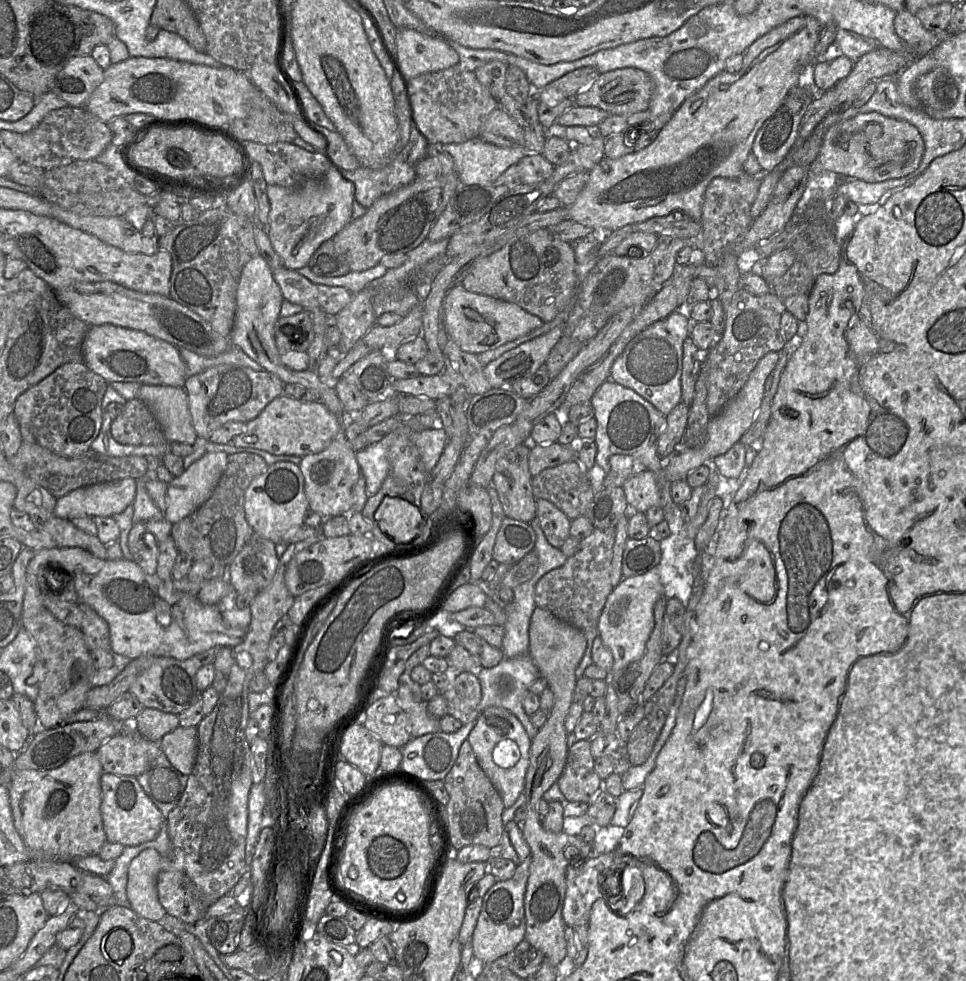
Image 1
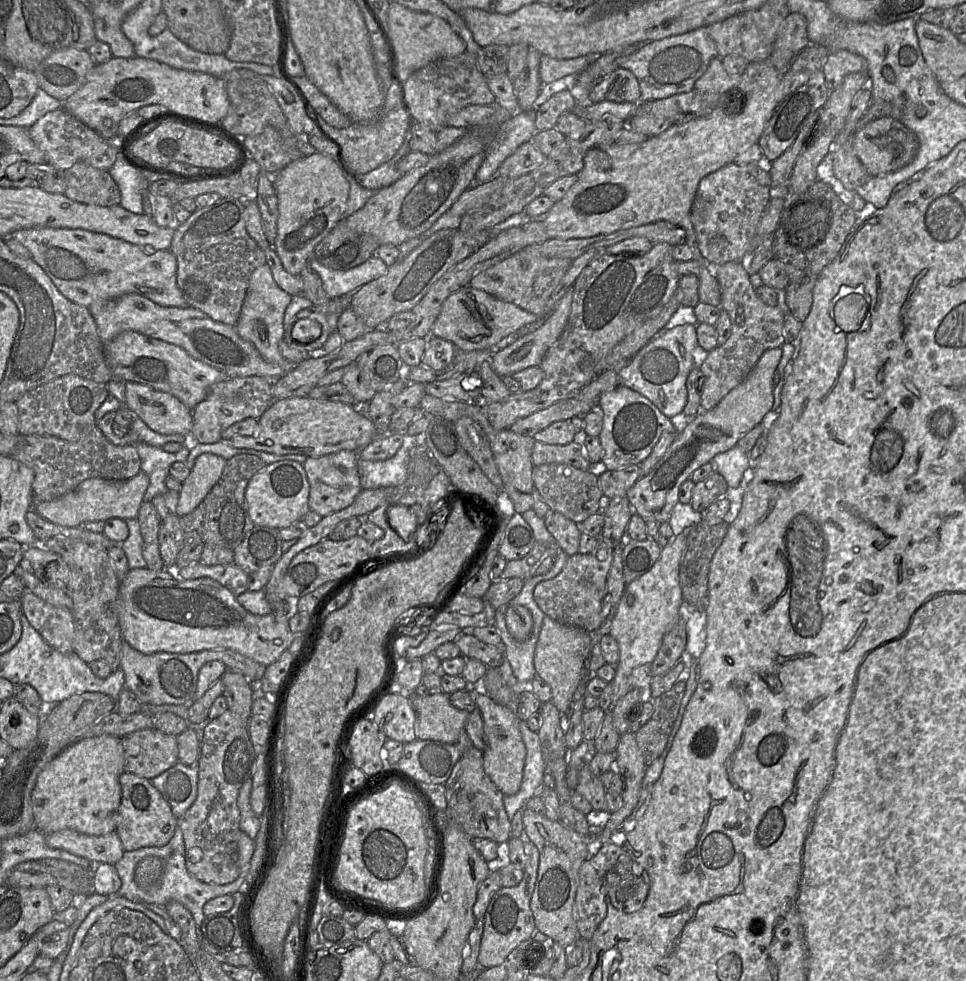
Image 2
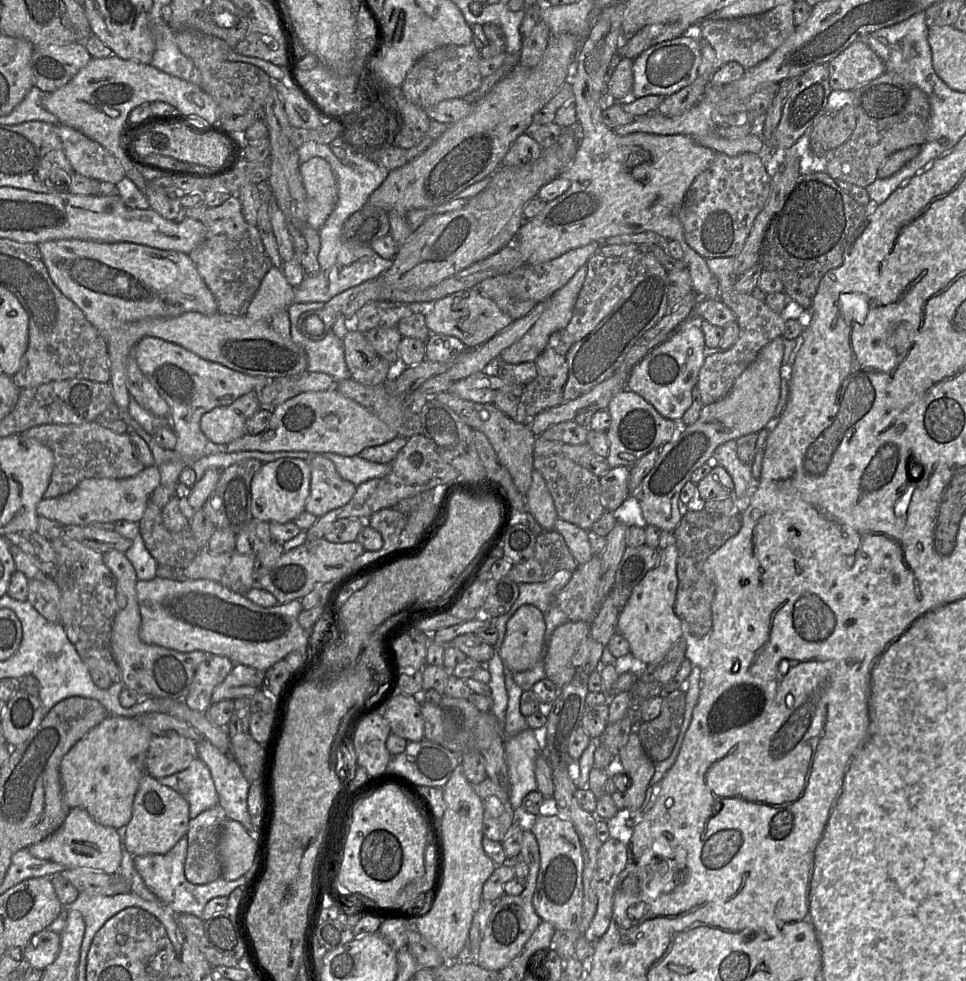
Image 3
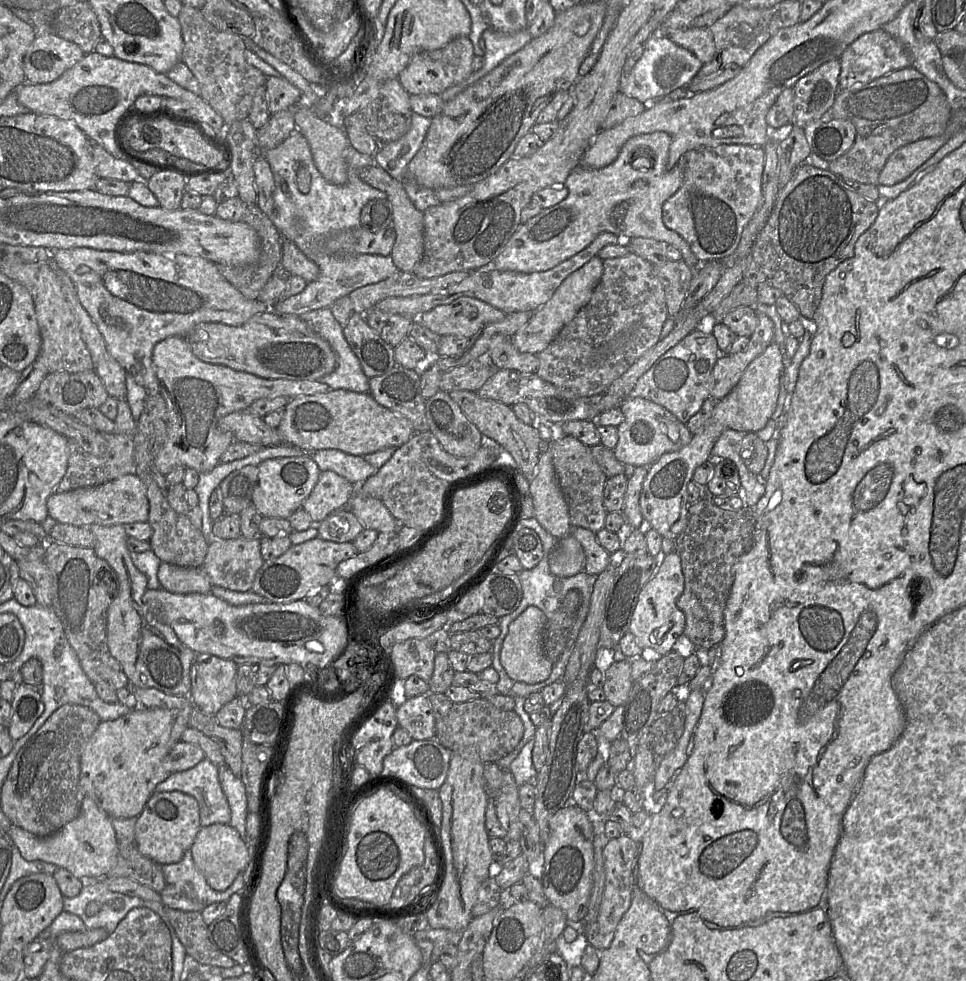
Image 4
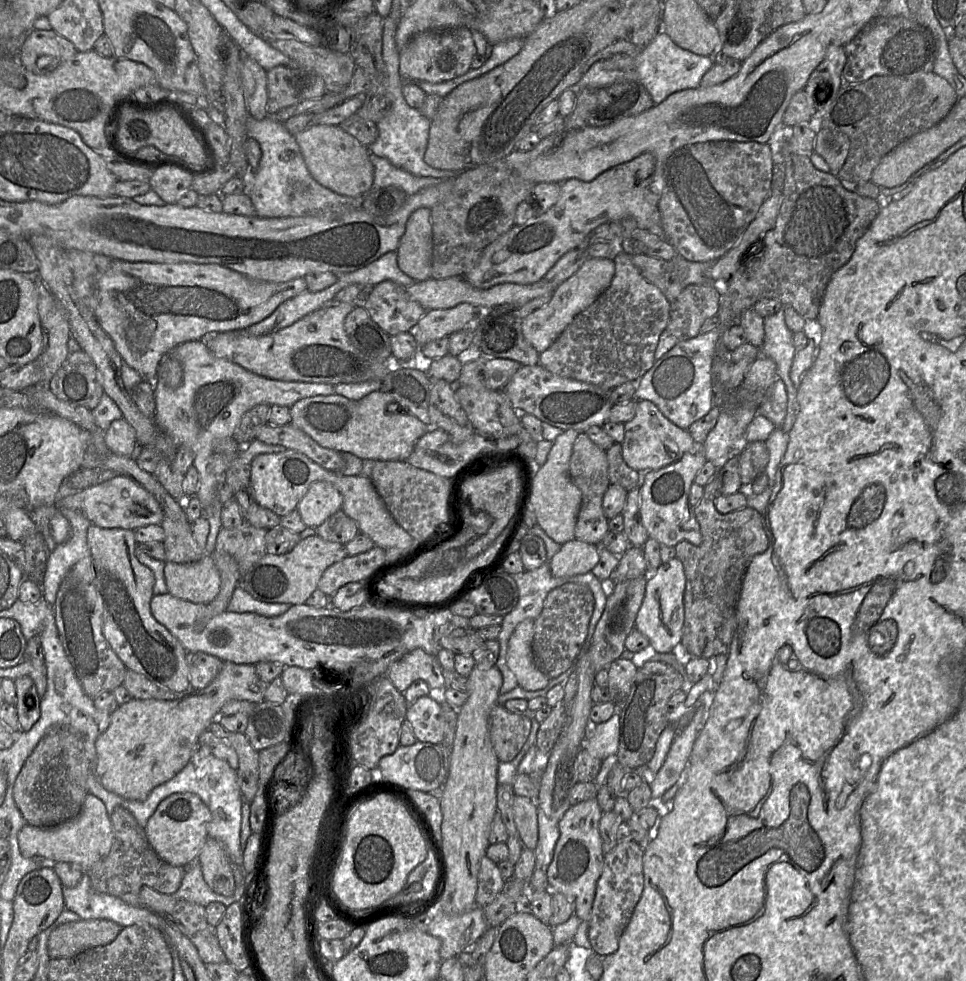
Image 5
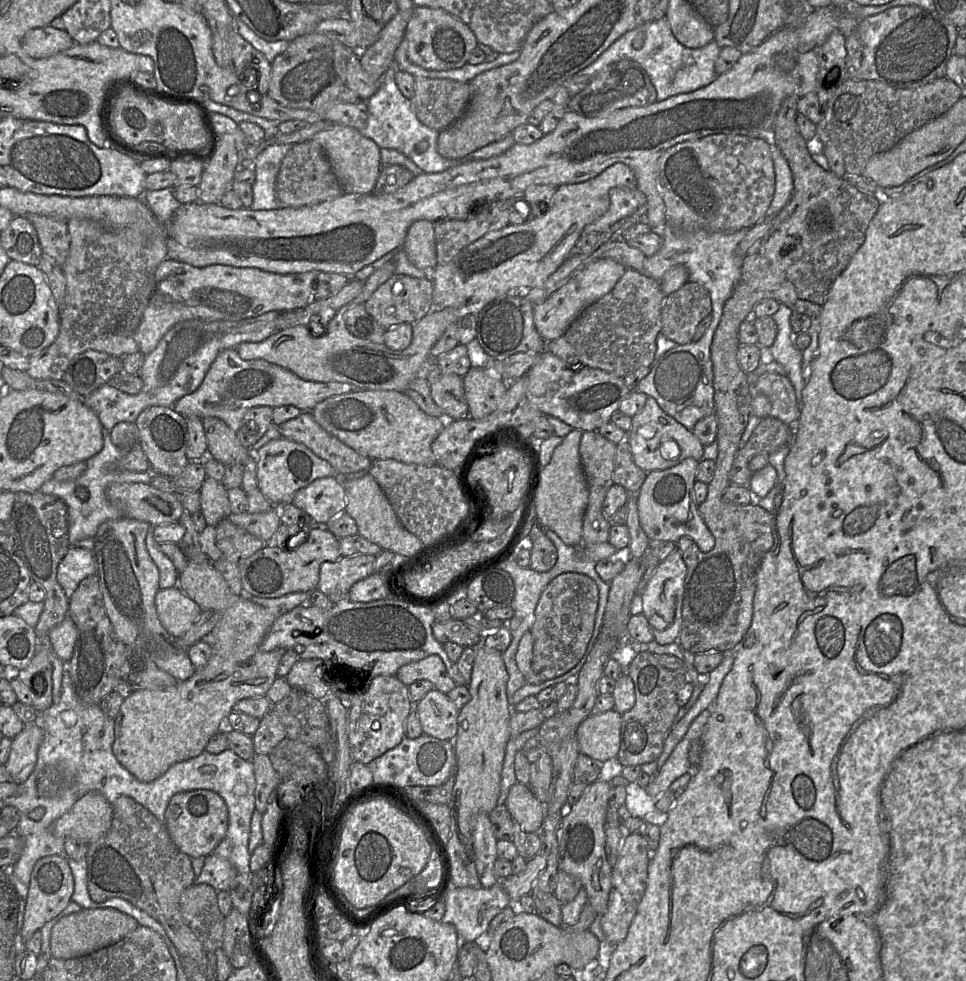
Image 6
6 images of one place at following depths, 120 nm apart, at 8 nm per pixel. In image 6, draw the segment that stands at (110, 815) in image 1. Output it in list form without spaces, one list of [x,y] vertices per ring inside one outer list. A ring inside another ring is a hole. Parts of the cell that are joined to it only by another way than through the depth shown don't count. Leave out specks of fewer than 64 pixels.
[[[198,789],[175,794],[165,811],[164,824],[177,848],[190,858],[213,853],[228,829],[228,810],[223,798],[214,791]]]

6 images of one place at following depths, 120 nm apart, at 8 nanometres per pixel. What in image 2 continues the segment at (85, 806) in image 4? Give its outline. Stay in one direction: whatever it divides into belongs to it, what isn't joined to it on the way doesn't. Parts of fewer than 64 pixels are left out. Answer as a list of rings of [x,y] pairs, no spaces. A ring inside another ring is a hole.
[[[65,829],[45,835],[45,842],[52,849],[65,850],[89,860],[93,865],[114,865],[125,851],[115,831],[103,836],[89,836]]]

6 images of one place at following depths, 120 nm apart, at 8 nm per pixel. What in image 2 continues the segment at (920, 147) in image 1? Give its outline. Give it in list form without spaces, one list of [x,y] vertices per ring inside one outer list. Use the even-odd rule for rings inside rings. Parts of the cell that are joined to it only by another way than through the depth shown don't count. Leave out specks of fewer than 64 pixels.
[[[883,116],[858,129],[852,137],[852,146],[870,176],[879,176],[897,171],[909,164],[918,152],[919,142],[917,136],[899,119]]]

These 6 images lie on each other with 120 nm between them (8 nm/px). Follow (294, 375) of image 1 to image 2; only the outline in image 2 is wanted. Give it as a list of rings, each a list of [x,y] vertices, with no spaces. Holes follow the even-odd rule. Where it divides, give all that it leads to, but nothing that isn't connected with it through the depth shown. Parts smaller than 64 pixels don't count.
[[[268,264],[259,266],[250,276],[241,314],[235,324],[239,336],[251,342],[266,361],[278,365],[284,373],[295,366],[282,357],[279,349],[284,330],[284,313],[291,299],[292,296],[282,290],[275,282]]]

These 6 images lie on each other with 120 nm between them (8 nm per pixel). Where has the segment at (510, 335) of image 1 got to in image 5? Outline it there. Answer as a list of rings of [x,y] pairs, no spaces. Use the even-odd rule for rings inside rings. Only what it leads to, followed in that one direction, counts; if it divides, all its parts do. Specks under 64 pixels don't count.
[[[460,303],[447,309],[429,309],[414,327],[414,337],[418,350],[426,343],[449,337],[454,332],[472,325],[481,310],[469,303]]]

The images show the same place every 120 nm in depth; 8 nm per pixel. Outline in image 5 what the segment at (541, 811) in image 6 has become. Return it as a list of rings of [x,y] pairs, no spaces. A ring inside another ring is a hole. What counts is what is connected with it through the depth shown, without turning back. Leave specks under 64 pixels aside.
[[[516,795],[513,800],[513,813],[523,846],[534,850],[538,841],[536,800]]]

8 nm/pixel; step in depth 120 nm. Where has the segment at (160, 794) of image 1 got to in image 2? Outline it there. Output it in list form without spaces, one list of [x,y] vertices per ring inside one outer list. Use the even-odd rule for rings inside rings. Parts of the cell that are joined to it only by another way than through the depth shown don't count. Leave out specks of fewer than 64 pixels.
[[[178,762],[150,781],[168,802],[175,817],[180,818],[197,798],[197,762],[191,766]]]

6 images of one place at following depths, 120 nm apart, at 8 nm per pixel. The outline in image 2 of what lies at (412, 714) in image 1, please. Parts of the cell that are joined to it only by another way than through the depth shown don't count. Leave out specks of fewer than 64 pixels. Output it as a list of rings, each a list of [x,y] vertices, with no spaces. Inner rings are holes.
[[[407,693],[416,713],[415,735],[417,740],[433,740],[448,744],[457,742],[459,733],[465,729],[469,712],[454,707],[449,695],[417,695]]]

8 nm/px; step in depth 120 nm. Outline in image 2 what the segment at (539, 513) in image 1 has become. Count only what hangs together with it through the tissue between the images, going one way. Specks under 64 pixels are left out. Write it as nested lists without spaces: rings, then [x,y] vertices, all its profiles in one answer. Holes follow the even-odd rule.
[[[549,509],[544,517],[544,523],[559,547],[568,556],[578,553],[581,532],[575,522],[561,513]]]

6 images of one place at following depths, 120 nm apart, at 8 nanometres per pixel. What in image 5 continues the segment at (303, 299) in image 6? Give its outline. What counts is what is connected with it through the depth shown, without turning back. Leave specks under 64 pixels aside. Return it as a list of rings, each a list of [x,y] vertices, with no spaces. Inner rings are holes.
[[[114,259],[97,280],[94,315],[113,340],[123,361],[136,370],[143,380],[154,381],[160,362],[178,345],[205,340],[221,332],[245,331],[266,319],[281,303],[306,290],[304,277],[287,282],[266,282],[251,280],[219,264],[129,262]]]

